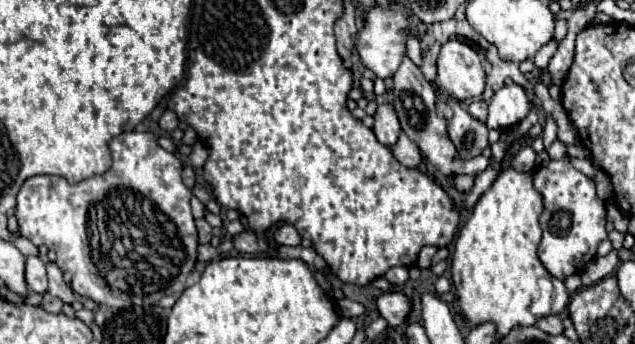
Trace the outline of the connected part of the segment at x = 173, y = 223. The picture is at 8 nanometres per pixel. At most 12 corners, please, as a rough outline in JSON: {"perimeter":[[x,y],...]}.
{"perimeter":[[152,132],[108,172],[32,176],[16,220],[110,308],[196,264],[182,160]]}

